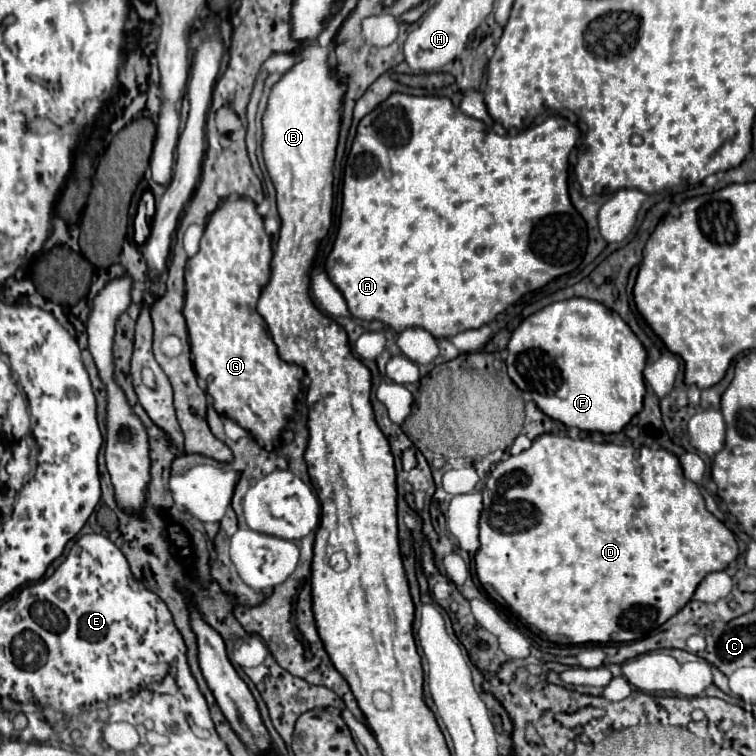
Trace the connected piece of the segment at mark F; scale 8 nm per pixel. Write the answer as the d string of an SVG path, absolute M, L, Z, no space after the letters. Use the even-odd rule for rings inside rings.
M566 299L550 303L538 313L526 317L512 333L508 343L508 375L522 389L528 391L534 403L552 419L566 427L578 427L582 431L618 433L634 415L642 411L646 385L642 381L642 365L646 365L646 349L634 331L622 321L622 317L592 299Z

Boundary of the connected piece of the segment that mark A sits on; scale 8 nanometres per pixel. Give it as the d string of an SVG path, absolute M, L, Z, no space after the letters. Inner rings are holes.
M404 93L390 95L360 121L356 143L352 145L348 163L344 167L340 229L332 253L326 259L326 273L330 281L342 291L352 317L364 321L378 319L398 333L410 327L422 327L436 339L448 339L462 331L488 325L508 305L520 301L522 295L536 291L548 285L552 279L578 269L588 247L586 223L574 209L568 195L568 155L574 149L578 137L580 129L564 117L548 117L540 125L516 135L498 135L490 131L482 121L466 117L448 97L414 97ZM362 135L366 135L366 139L374 139L368 141L370 147L364 147L364 143L360 141Z

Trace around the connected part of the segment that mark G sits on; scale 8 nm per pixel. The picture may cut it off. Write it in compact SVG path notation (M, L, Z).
M233 195L224 201L206 223L200 251L188 259L185 271L184 319L190 337L190 351L194 359L194 371L200 381L206 383L206 393L214 399L214 409L238 423L250 437L258 439L266 451L274 449L274 443L286 433L292 415L296 413L296 395L304 377L302 367L284 363L278 357L276 345L266 331L264 319L254 311L262 295L262 289L270 281L272 273L272 241L264 231L264 221L258 215L252 199Z

